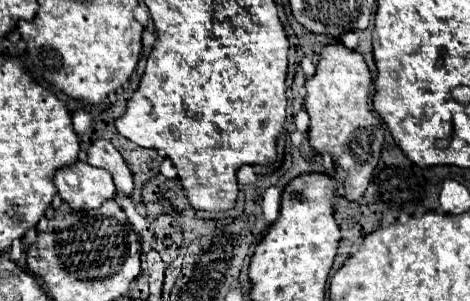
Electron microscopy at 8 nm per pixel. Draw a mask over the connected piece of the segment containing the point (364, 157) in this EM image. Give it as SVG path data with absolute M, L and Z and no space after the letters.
M341 42L327 44L321 52L317 72L305 84L305 108L311 118L309 140L315 152L329 152L337 168L345 170L345 196L349 200L361 198L365 192L371 170L379 162L387 126L375 114L371 106L373 96L373 74L363 58L363 54L345 48Z

